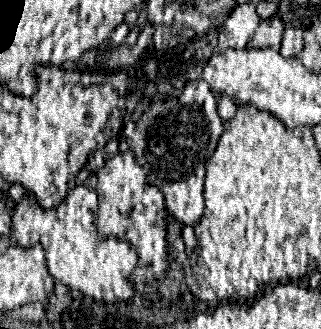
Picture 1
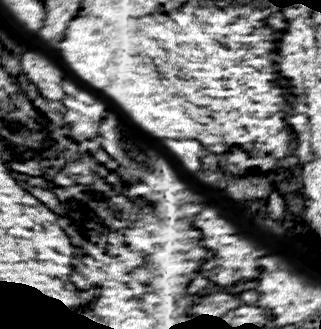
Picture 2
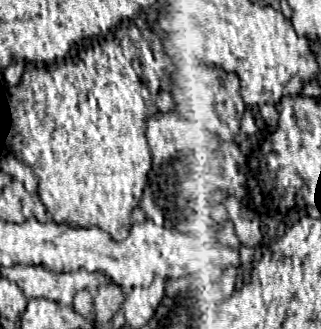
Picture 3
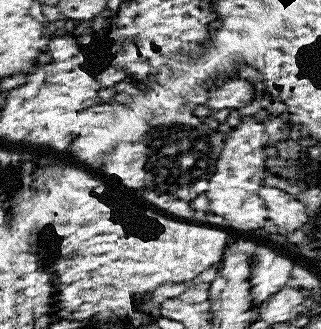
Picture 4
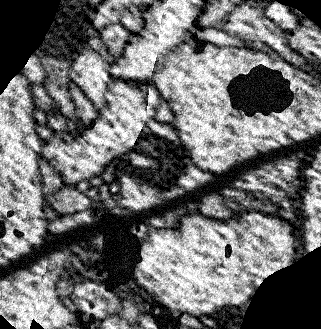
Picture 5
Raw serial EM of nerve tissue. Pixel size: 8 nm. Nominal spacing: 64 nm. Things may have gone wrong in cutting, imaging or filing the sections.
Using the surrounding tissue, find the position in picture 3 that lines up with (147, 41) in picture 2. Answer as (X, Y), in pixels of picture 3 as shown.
(64, 190)

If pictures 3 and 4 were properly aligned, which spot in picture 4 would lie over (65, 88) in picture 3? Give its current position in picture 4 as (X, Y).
(81, 270)

